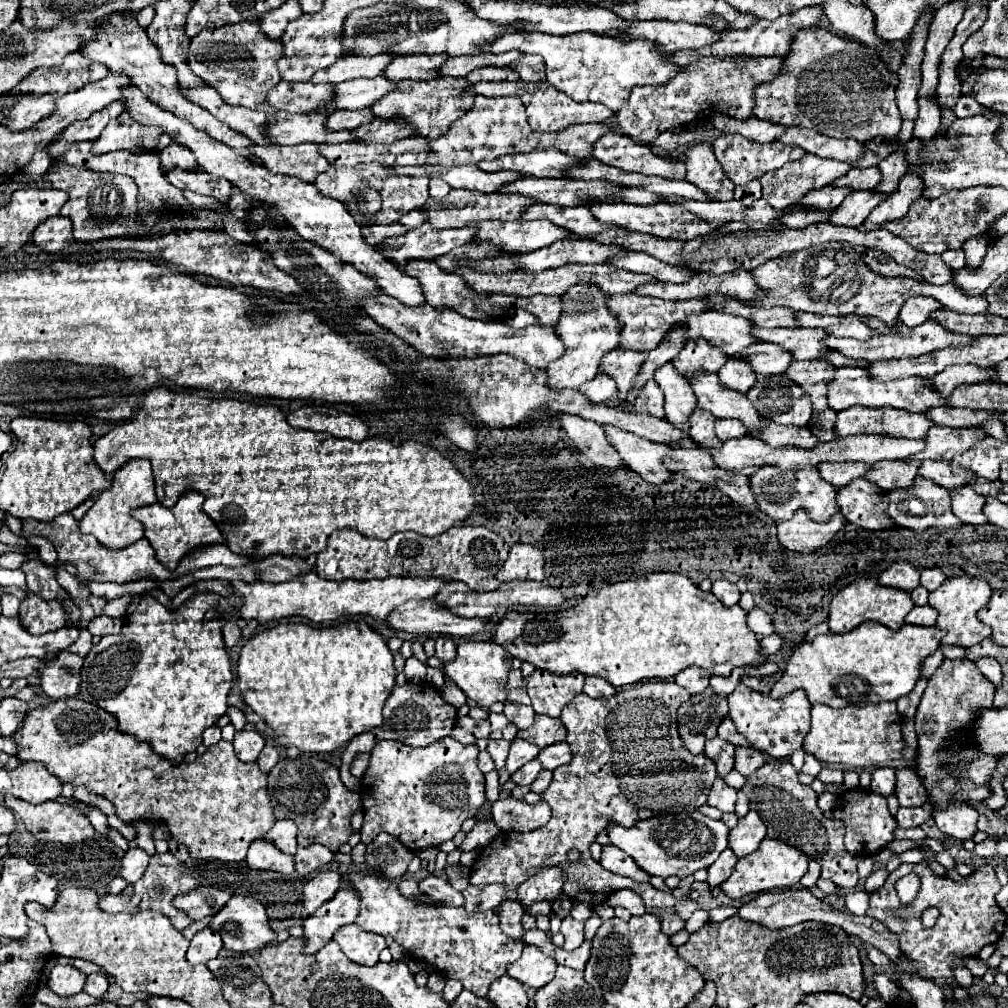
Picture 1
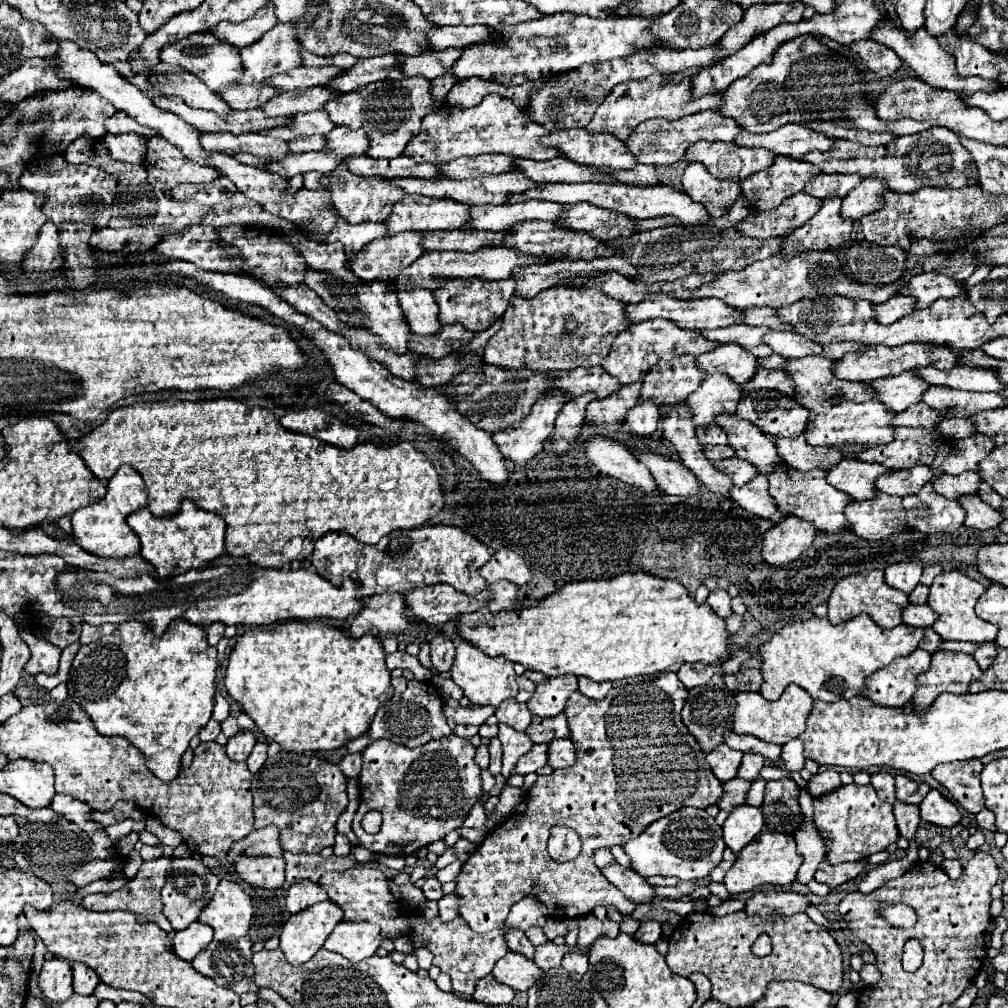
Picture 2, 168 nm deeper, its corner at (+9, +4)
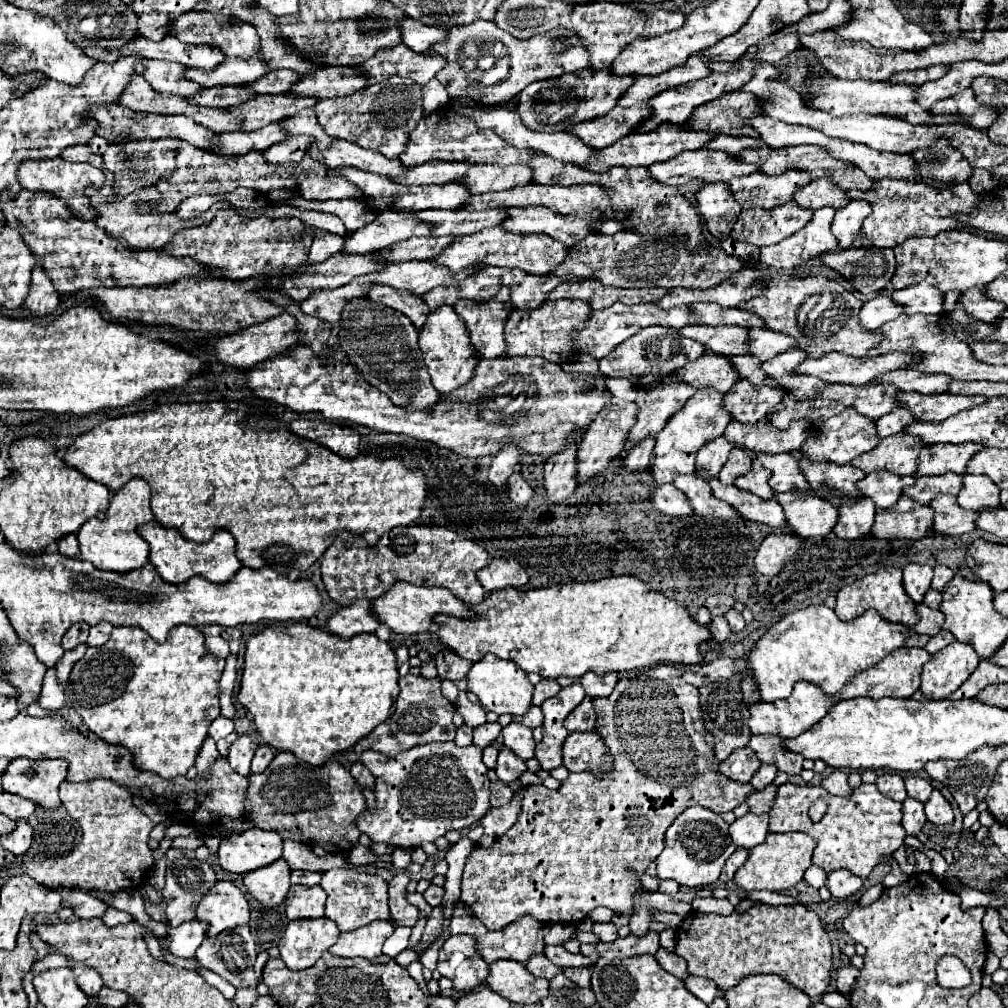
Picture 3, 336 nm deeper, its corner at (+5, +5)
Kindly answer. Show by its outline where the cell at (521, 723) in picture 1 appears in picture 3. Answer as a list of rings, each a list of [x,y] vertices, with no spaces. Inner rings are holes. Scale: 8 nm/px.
[[[531,706],[527,714],[517,716],[515,720],[517,720],[517,722],[521,722],[521,724],[525,724],[525,726],[529,726],[529,728],[537,728],[537,726],[541,726],[541,724],[543,724],[543,712],[541,712],[541,708],[539,708],[539,706]]]

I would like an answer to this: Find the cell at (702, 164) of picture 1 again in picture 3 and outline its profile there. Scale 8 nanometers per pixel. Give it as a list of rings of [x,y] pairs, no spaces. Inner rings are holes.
[[[705,182],[697,192],[697,208],[707,222],[707,230],[717,238],[731,232],[741,212],[727,182]]]

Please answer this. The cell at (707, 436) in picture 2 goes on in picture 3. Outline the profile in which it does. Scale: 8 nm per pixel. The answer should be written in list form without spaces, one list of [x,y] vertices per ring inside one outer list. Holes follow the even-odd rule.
[[[725,436],[709,440],[697,452],[697,468],[703,468],[709,474],[717,476],[721,470],[721,464],[725,464],[725,460],[727,460],[731,448],[733,448],[733,442],[729,442]]]

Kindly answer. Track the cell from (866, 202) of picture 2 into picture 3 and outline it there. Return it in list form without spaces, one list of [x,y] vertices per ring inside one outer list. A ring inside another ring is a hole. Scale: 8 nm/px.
[[[865,200],[849,202],[845,208],[839,208],[831,226],[833,236],[839,240],[839,248],[849,248],[857,238],[865,216],[869,216],[871,206]]]

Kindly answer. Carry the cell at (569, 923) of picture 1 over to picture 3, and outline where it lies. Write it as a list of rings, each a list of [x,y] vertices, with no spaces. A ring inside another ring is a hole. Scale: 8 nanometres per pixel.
[[[565,968],[563,974],[567,978],[571,978],[575,984],[579,986],[589,986],[589,980],[591,980],[591,972],[589,968]]]

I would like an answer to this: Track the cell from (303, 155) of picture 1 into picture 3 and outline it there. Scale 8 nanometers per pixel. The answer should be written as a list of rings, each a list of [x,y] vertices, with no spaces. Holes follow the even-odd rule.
[[[119,106],[117,108],[97,108],[91,112],[91,116],[99,122],[99,128],[97,128],[97,134],[107,138],[111,144],[119,142],[121,136],[129,134],[131,138],[151,138],[151,140],[159,140],[159,138],[179,138],[179,140],[185,140],[197,148],[209,148],[211,144],[217,144],[219,142],[219,134],[211,132],[209,128],[197,124],[195,120],[191,120],[189,116],[181,116],[181,114],[171,114],[171,116],[165,116],[165,114],[149,114],[149,112],[133,112],[131,108],[125,108],[125,106]]]

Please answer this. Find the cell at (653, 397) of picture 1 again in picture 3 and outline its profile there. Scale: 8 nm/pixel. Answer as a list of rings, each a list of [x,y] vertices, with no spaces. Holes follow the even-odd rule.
[[[647,436],[643,438],[641,442],[637,442],[635,446],[631,446],[627,450],[627,456],[623,458],[625,466],[629,470],[643,470],[643,468],[649,468],[651,464],[651,454],[653,454],[653,446],[655,446],[655,436]]]

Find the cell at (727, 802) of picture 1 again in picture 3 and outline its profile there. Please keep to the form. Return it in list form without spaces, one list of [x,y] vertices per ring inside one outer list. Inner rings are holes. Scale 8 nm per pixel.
[[[769,784],[769,786],[763,788],[763,790],[755,790],[755,792],[751,792],[751,794],[745,798],[745,804],[751,808],[753,814],[769,812],[771,802],[773,802],[773,792],[775,792],[775,786]]]

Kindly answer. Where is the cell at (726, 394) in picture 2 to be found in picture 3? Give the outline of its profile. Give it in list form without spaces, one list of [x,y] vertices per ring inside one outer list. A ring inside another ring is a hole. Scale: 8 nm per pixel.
[[[715,388],[697,390],[685,402],[685,406],[669,418],[669,424],[665,424],[665,428],[657,434],[657,444],[655,444],[653,460],[651,460],[651,470],[653,470],[655,482],[659,482],[659,484],[671,482],[677,472],[679,474],[693,474],[695,472],[693,458],[695,458],[697,450],[701,448],[701,444],[721,436],[729,422],[731,422],[731,416],[725,410],[723,394],[717,392]]]

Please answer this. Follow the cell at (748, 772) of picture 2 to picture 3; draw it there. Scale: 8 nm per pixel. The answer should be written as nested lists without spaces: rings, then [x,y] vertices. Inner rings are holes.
[[[761,764],[761,766],[759,766],[759,770],[755,772],[755,776],[751,778],[753,788],[765,788],[767,784],[771,784],[771,782],[773,782],[775,774],[777,774],[777,768],[775,768],[773,764]]]

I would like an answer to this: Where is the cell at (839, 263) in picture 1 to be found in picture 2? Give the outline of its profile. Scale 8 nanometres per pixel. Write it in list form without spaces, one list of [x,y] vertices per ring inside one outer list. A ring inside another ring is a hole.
[[[807,251],[789,261],[783,259],[781,255],[773,255],[765,261],[747,265],[743,271],[721,273],[711,283],[705,283],[699,289],[695,289],[691,293],[691,299],[717,297],[737,309],[747,309],[747,307],[755,307],[755,305],[767,305],[767,307],[777,309],[777,307],[791,305],[791,303],[799,301],[801,297],[811,297],[811,293],[839,293],[849,299],[869,299],[871,303],[879,303],[879,301],[887,301],[889,297],[893,297],[903,283],[905,283],[905,279],[899,279],[885,287],[851,283],[849,277],[845,275],[845,269],[839,263],[835,251]]]

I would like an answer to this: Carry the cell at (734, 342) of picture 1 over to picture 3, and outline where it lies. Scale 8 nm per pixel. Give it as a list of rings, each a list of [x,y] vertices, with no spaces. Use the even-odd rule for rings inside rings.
[[[653,326],[653,328],[643,328],[641,332],[621,342],[617,348],[613,348],[609,356],[599,360],[599,370],[607,378],[625,378],[633,386],[649,386],[651,382],[661,380],[665,374],[683,368],[687,362],[697,360],[703,352],[705,352],[703,344],[679,336],[675,328]]]

